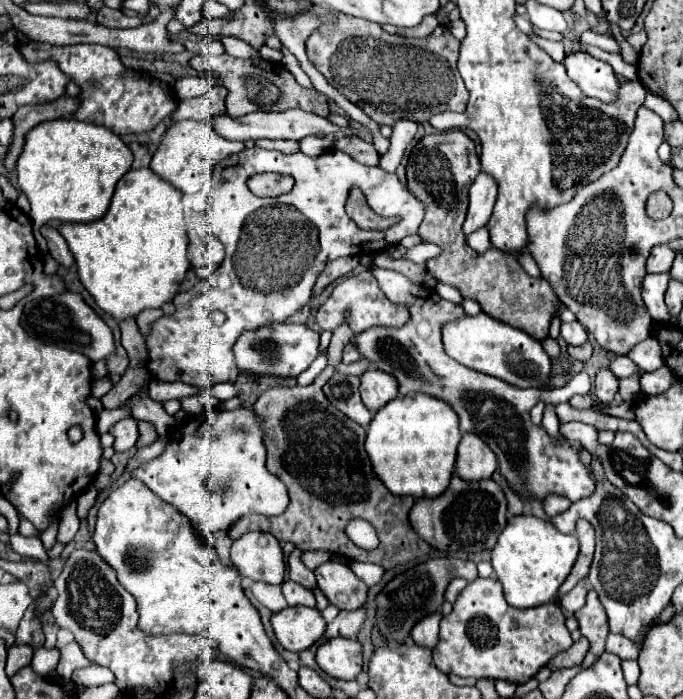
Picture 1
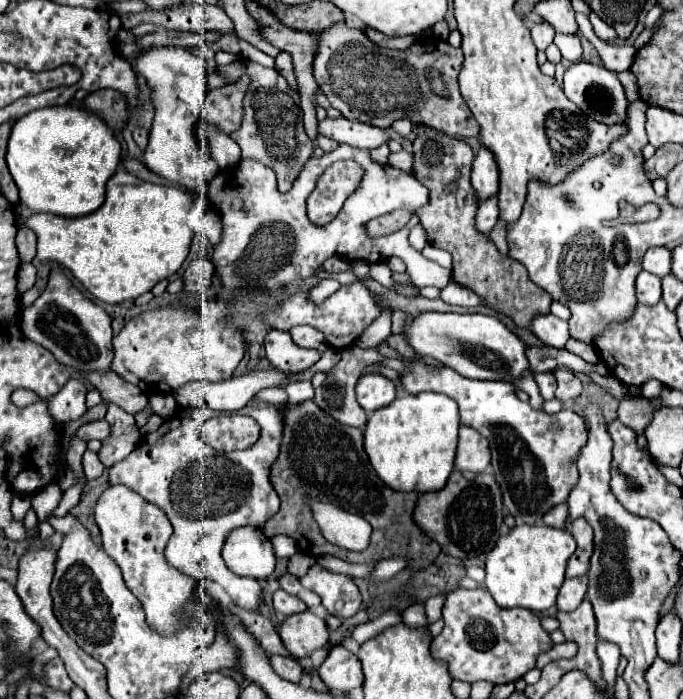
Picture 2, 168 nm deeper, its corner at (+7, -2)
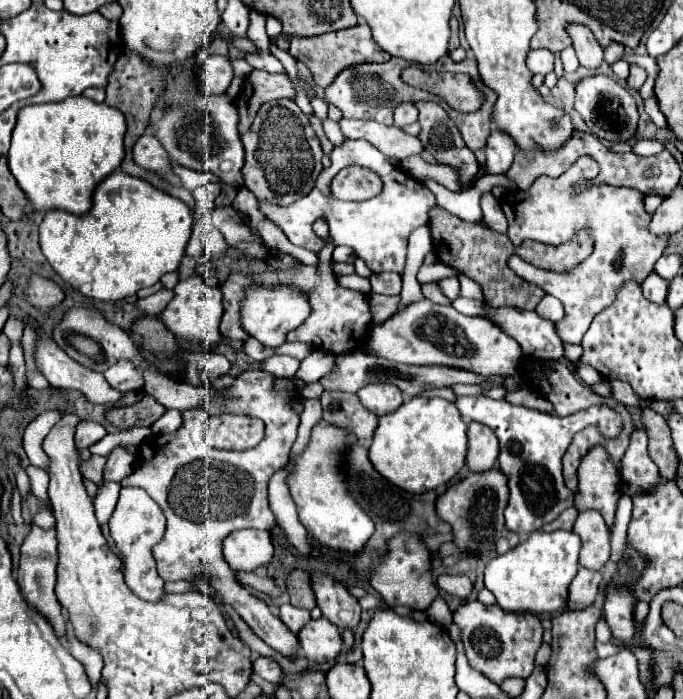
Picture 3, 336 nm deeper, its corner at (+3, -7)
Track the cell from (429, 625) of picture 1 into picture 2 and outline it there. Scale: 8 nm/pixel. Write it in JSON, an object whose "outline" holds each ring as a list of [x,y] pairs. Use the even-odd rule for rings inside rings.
{"outline":[[[421,602],[411,604],[405,614],[403,614],[403,622],[411,628],[419,628],[419,626],[427,626],[427,618],[425,618],[425,608]]]}

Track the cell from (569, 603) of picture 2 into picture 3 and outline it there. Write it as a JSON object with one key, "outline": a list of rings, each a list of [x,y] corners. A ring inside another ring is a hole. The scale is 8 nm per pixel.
{"outline":[[[579,569],[575,579],[569,585],[569,599],[567,607],[571,611],[581,611],[589,605],[593,605],[597,593],[599,593],[599,583],[601,583],[601,573],[599,571],[589,571],[589,569]]]}

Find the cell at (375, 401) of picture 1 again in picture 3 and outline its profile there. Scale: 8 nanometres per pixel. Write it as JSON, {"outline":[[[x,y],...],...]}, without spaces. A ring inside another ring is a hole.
{"outline":[[[389,383],[365,385],[363,389],[357,391],[357,395],[359,395],[361,403],[377,417],[393,413],[403,403],[401,391]]]}

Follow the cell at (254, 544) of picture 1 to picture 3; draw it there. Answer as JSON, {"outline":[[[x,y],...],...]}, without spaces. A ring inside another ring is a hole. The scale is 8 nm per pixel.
{"outline":[[[241,529],[223,541],[223,557],[233,571],[255,571],[273,559],[273,541],[269,531]]]}

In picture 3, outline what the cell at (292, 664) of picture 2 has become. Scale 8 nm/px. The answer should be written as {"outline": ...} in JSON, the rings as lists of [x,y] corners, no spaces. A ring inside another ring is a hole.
{"outline":[[[257,657],[257,659],[253,659],[253,669],[265,679],[265,681],[269,681],[269,683],[281,683],[281,679],[283,679],[283,669],[279,667],[279,663],[275,663],[273,659],[269,659],[269,657]]]}

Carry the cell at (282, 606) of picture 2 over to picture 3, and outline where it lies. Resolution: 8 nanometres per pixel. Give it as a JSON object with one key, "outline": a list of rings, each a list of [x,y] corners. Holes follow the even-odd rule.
{"outline":[[[289,603],[281,605],[281,609],[279,609],[279,617],[281,617],[281,621],[283,621],[295,635],[297,635],[299,629],[311,619],[311,617],[309,617],[309,611],[305,611],[305,609],[297,609],[297,607],[289,605]]]}

